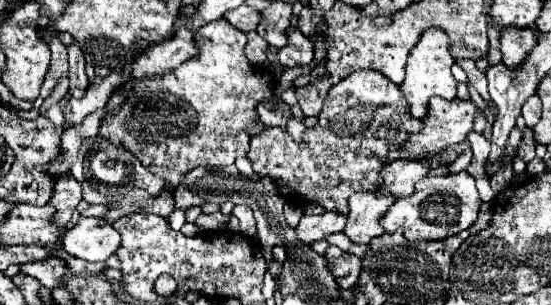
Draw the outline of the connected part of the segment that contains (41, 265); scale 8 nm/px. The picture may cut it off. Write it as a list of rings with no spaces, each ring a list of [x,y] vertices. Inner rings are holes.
[[[47,258],[43,262],[31,262],[21,266],[21,274],[29,274],[37,278],[47,288],[57,288],[61,284],[61,278],[67,274],[67,262],[61,258]]]

